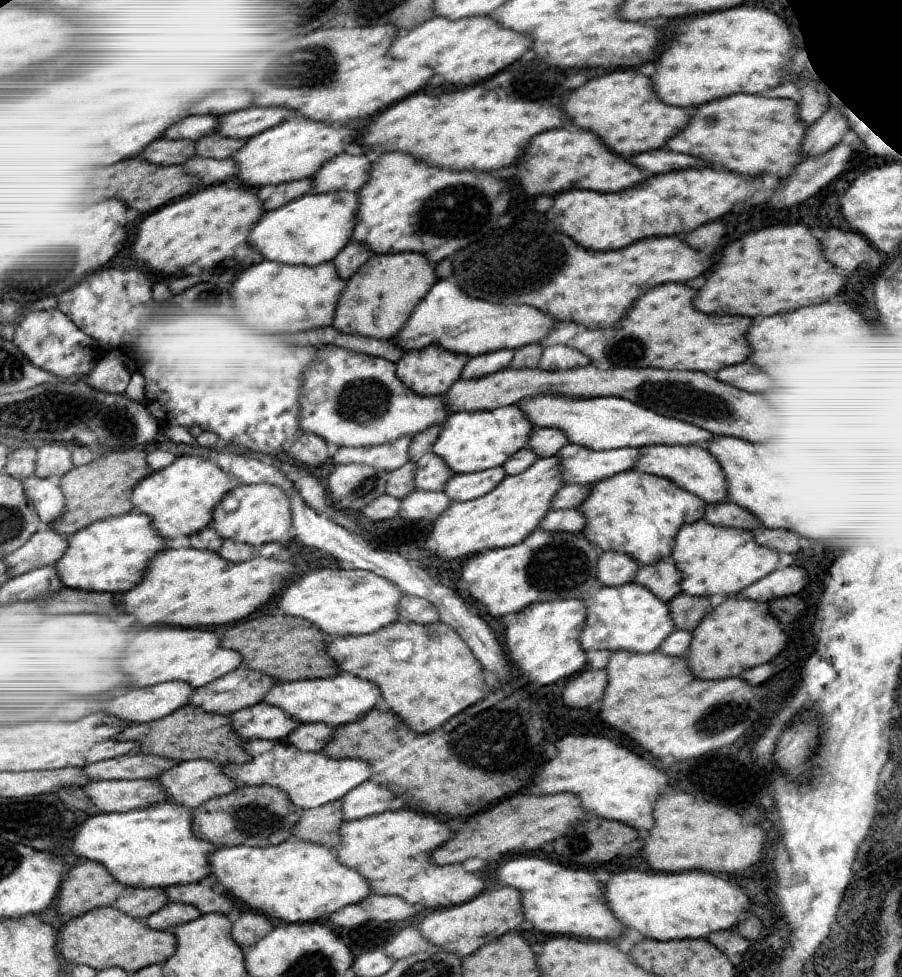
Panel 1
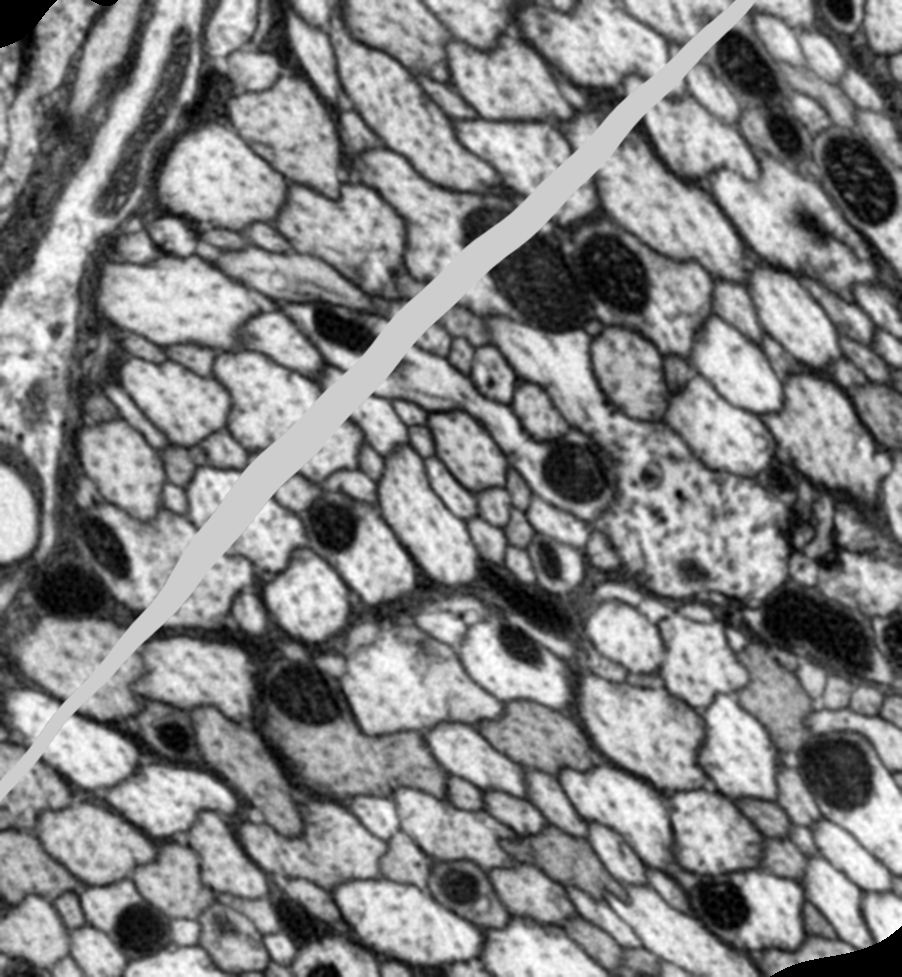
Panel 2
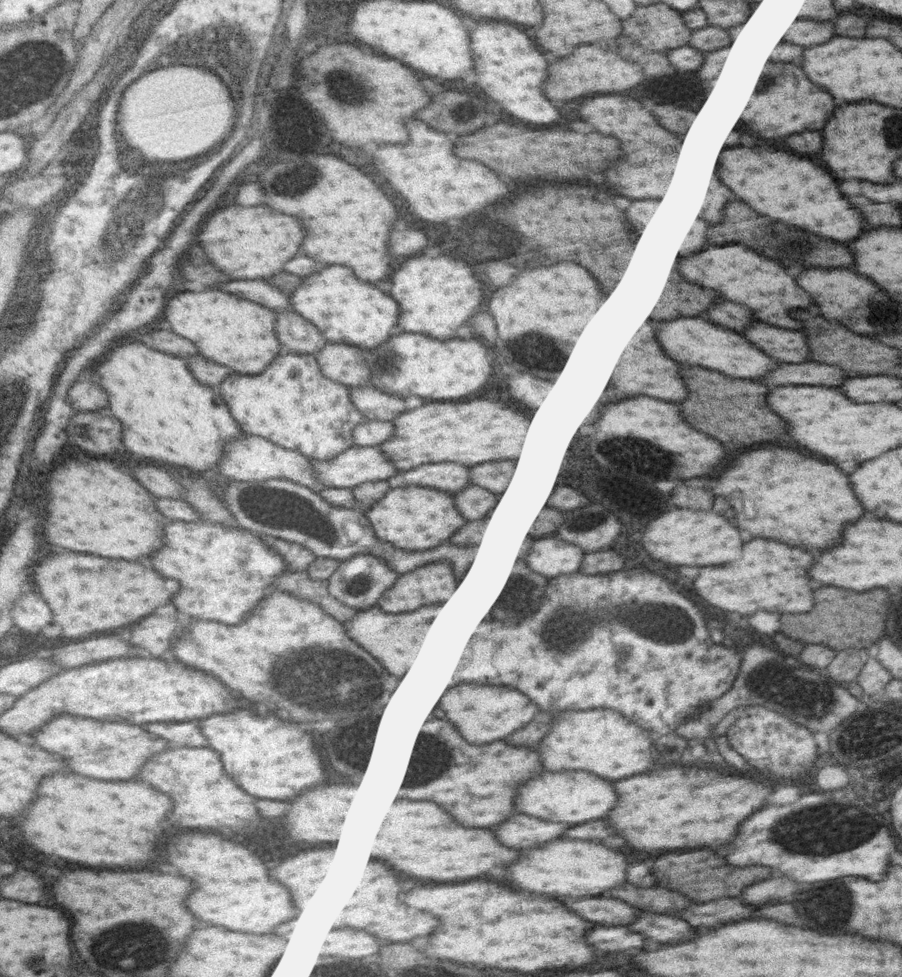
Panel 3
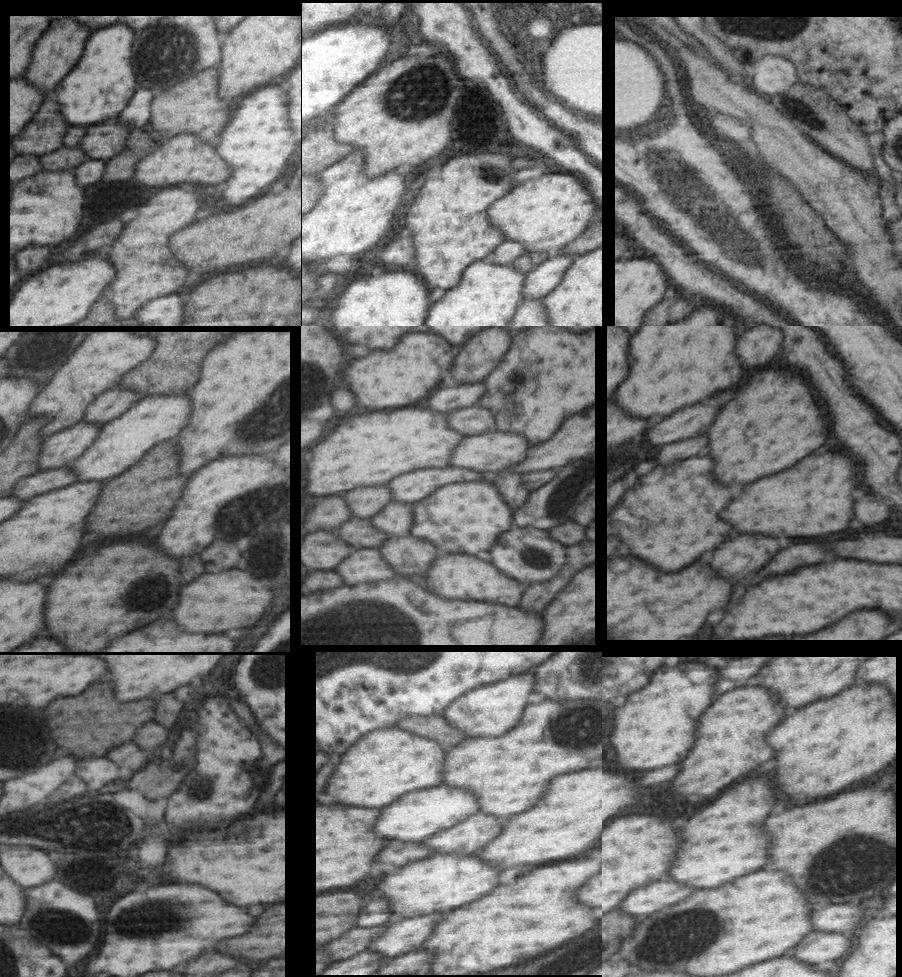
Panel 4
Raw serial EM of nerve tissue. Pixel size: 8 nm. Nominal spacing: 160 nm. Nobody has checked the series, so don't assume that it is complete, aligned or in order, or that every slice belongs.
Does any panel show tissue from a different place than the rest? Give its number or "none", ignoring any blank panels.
none

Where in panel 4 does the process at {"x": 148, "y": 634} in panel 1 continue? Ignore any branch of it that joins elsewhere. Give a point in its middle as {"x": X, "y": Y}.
{"x": 43, "y": 540}

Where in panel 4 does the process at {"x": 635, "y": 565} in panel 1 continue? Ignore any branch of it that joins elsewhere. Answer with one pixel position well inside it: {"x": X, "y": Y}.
{"x": 474, "y": 362}

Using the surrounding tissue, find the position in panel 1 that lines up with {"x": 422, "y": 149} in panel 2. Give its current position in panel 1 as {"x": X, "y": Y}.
{"x": 631, "y": 220}

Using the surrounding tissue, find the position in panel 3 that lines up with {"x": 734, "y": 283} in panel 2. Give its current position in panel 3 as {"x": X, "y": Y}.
{"x": 475, "y": 844}

